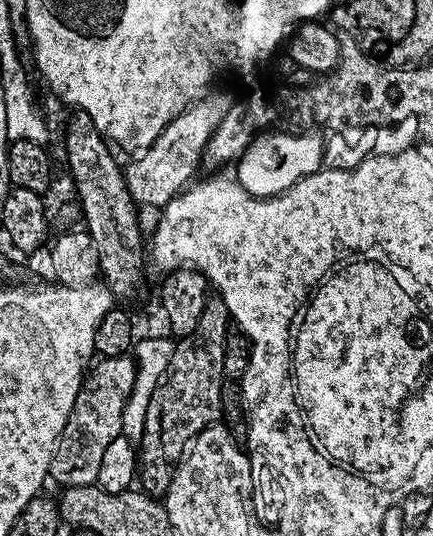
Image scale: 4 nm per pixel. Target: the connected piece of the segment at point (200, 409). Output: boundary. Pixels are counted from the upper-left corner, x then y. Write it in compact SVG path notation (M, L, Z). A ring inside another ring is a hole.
M218 296L208 297L205 308L201 312L201 320L197 320L197 328L189 336L175 342L175 351L163 380L157 384L153 396L149 400L149 412L145 412L145 429L143 439L137 444L137 478L142 489L152 496L166 495L169 484L175 475L175 467L179 465L184 454L199 434L200 427L175 426L175 422L199 422L203 426L213 426L220 421L223 414L223 402L219 399L218 390L225 384L222 370L223 344L229 333L233 319L225 308L223 299Z

